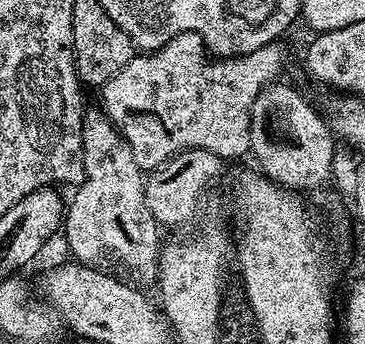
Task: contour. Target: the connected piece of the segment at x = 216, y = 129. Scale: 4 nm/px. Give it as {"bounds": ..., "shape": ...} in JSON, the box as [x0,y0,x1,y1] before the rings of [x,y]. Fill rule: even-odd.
{"bounds":[101,32,283,172],"shape":[[[193,32],[178,34],[177,36],[173,36],[173,40],[169,40],[169,44],[165,44],[160,50],[136,53],[135,57],[129,60],[129,64],[125,64],[125,68],[121,68],[121,72],[117,72],[117,76],[113,76],[113,80],[106,82],[101,88],[101,94],[103,94],[101,109],[111,119],[111,123],[119,129],[119,135],[127,141],[129,148],[133,148],[133,160],[137,160],[137,164],[145,172],[158,170],[163,163],[168,162],[170,158],[175,157],[176,154],[181,153],[183,150],[213,152],[221,160],[239,158],[243,153],[246,155],[251,149],[251,113],[253,112],[253,100],[257,100],[260,92],[282,75],[279,73],[283,70],[283,50],[279,45],[280,43],[278,41],[273,41],[267,46],[261,47],[257,52],[240,54],[238,58],[219,58],[216,60],[209,53],[206,44],[201,40],[201,36],[197,36]]]}

